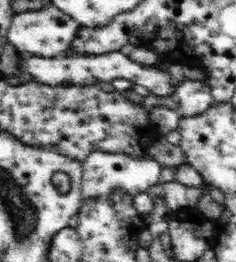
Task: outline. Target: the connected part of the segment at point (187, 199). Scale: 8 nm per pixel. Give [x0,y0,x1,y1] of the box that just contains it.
[147,181,211,210]

